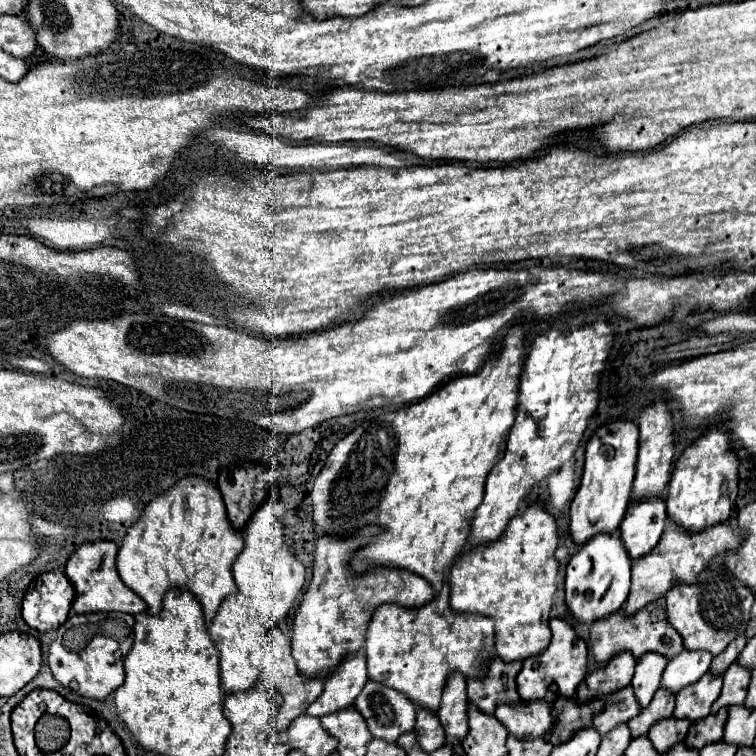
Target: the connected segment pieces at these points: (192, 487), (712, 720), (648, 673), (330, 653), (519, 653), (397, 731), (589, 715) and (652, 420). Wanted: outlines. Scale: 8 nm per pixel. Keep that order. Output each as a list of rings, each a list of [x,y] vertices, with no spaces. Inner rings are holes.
[[[186,477],[178,485],[174,485],[170,491],[166,491],[162,497],[156,497],[148,503],[142,519],[132,525],[122,541],[122,547],[118,551],[118,575],[124,581],[126,587],[130,587],[138,597],[142,597],[148,605],[148,615],[156,615],[162,611],[162,599],[168,589],[178,587],[190,591],[202,605],[204,619],[210,623],[222,605],[222,601],[228,595],[234,595],[236,583],[232,577],[232,565],[236,557],[244,549],[244,537],[240,531],[232,529],[232,525],[226,519],[226,507],[220,497],[220,493],[214,489],[214,485],[206,483],[198,477]]]
[[[722,709],[722,711],[716,713],[716,715],[708,715],[704,721],[696,721],[696,725],[690,727],[688,737],[684,739],[684,745],[686,745],[688,749],[700,751],[704,745],[722,741],[726,717],[728,717],[728,709]]]
[[[646,653],[638,663],[636,663],[636,673],[632,679],[632,689],[636,695],[636,701],[640,709],[646,709],[654,697],[654,693],[660,687],[660,677],[666,667],[666,659],[660,657],[658,653]]]
[[[320,537],[316,541],[314,577],[296,611],[292,627],[292,657],[296,659],[302,677],[328,679],[348,655],[356,653],[364,645],[366,629],[376,607],[396,603],[406,609],[420,609],[434,599],[432,585],[404,569],[380,567],[364,575],[354,575],[346,563],[356,545],[360,545],[360,537],[354,537],[352,541]]]
[[[534,503],[522,515],[512,519],[512,525],[508,525],[508,533],[504,533],[504,537],[496,541],[492,549],[480,549],[480,553],[464,551],[450,571],[452,611],[492,617],[496,625],[496,655],[504,663],[536,657],[544,653],[544,649],[550,643],[548,621],[550,621],[552,595],[556,591],[556,575],[558,575],[558,561],[554,559],[556,547],[558,547],[558,533],[556,533],[554,517],[540,503]]]
[[[368,681],[360,697],[356,697],[354,707],[364,717],[372,737],[384,739],[386,743],[396,743],[400,735],[414,729],[416,707],[408,705],[400,693],[386,685],[372,685]]]
[[[560,697],[560,701],[552,703],[552,717],[554,717],[554,725],[552,725],[552,735],[546,737],[548,743],[552,743],[554,747],[562,745],[562,737],[572,737],[578,729],[592,725],[592,719],[604,709],[604,701],[596,701],[596,705],[586,705],[584,709],[580,709],[580,705],[576,705],[576,699],[572,701],[564,701]]]
[[[662,401],[652,403],[648,409],[640,413],[638,427],[640,427],[640,447],[638,447],[638,461],[636,461],[636,477],[632,483],[632,501],[640,501],[648,497],[662,497],[670,481],[670,465],[674,457],[672,415]]]

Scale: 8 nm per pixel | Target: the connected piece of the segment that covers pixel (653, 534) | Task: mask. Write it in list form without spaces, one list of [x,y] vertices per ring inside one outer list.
[[[644,501],[644,505],[630,505],[620,525],[620,539],[630,559],[648,555],[664,531],[664,501]]]

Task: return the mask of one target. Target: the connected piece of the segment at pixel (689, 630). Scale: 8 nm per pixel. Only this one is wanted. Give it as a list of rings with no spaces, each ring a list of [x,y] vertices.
[[[720,557],[712,559],[708,569],[700,573],[700,583],[696,585],[676,585],[666,593],[666,615],[672,627],[682,635],[684,647],[690,651],[708,651],[712,657],[720,655],[728,643],[742,635],[746,623],[750,619],[750,607],[754,601],[754,593],[744,589],[730,571],[722,565]]]

